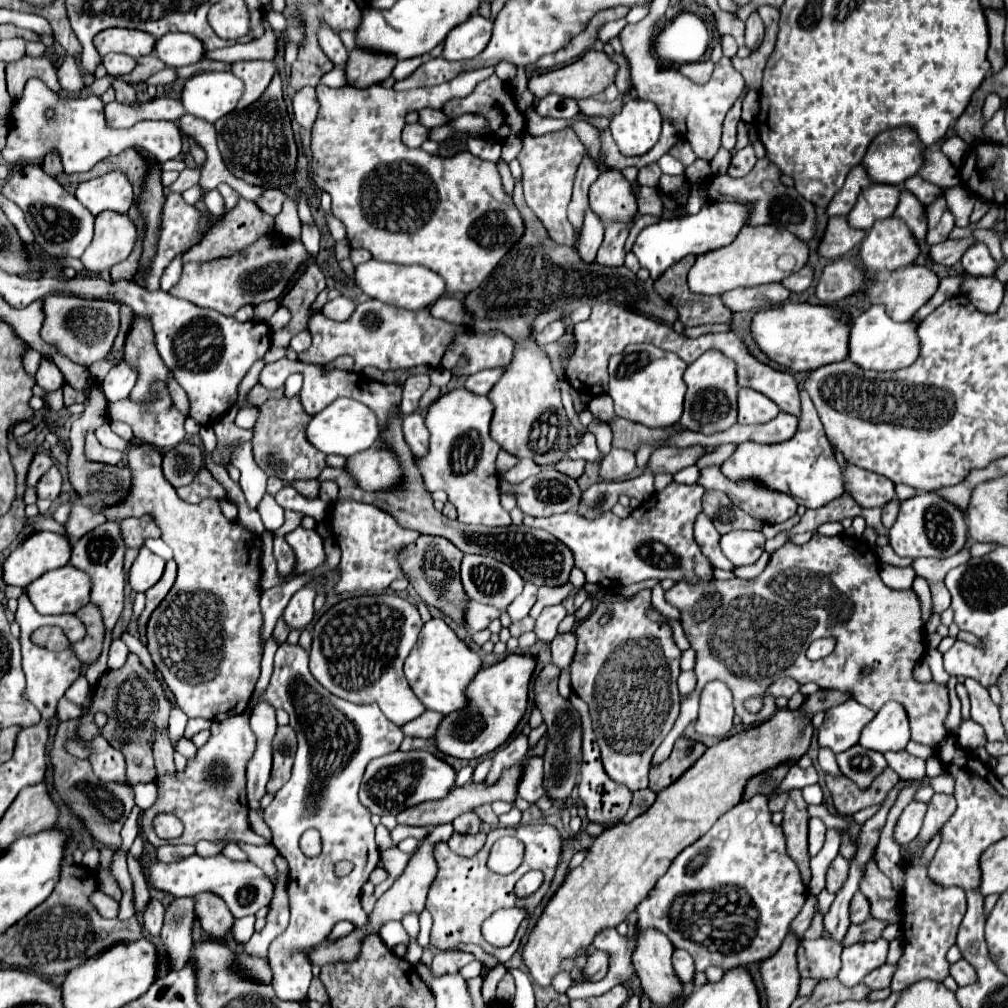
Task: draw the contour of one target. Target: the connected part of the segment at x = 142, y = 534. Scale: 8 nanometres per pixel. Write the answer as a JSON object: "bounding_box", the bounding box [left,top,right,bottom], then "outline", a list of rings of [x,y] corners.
{"bounding_box":[121,515,159,547],"outline":[[[149,515],[141,517],[141,519],[135,519],[135,517],[123,519],[121,521],[121,533],[123,533],[127,547],[141,547],[143,539],[159,537],[159,529]]]}

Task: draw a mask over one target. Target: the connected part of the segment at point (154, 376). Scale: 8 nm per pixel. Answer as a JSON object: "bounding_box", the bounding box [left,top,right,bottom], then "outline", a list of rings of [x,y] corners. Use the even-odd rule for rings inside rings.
{"bounding_box":[125,315,169,401],"outline":[[[139,315],[133,317],[133,325],[125,337],[125,361],[139,371],[139,379],[131,391],[131,399],[135,401],[149,399],[149,385],[153,381],[167,381],[169,369],[157,353],[153,343],[153,325],[149,319],[141,319]]]}

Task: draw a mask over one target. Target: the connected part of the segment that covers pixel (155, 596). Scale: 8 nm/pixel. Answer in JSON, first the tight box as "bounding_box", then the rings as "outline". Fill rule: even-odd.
{"bounding_box":[139,559,177,645],"outline":[[[171,559],[171,561],[167,561],[167,565],[165,565],[165,571],[163,571],[163,577],[151,587],[151,589],[147,589],[145,591],[145,595],[147,595],[147,605],[145,605],[145,611],[141,613],[141,617],[139,617],[139,631],[141,631],[141,643],[145,645],[145,623],[147,623],[147,619],[149,619],[149,615],[153,613],[153,609],[165,599],[165,595],[169,593],[169,589],[171,589],[171,585],[173,585],[173,581],[175,581],[175,573],[177,573],[177,567],[175,567],[175,561]]]}

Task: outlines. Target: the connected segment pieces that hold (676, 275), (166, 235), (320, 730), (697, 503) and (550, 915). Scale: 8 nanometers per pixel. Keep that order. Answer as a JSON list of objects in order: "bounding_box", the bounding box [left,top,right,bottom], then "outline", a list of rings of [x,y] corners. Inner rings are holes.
[{"bounding_box":[655,255,733,327],"outline":[[[687,255],[681,259],[681,263],[675,263],[665,271],[665,275],[655,281],[655,291],[671,301],[679,311],[679,321],[685,327],[699,327],[705,323],[729,323],[733,319],[733,313],[725,303],[721,303],[721,297],[707,297],[689,291],[687,287],[687,273],[695,261],[695,255]]]},{"bounding_box":[135,193,201,289],"outline":[[[179,193],[167,195],[157,255],[151,263],[149,277],[135,279],[139,285],[143,285],[147,289],[159,289],[159,277],[161,277],[163,269],[169,265],[169,261],[177,253],[187,251],[191,245],[195,245],[199,241],[199,233],[197,233],[199,219],[201,219],[201,213],[193,205],[187,205]]]},{"bounding_box":[261,645,403,1001],"outline":[[[279,645],[275,653],[275,669],[271,675],[271,683],[261,699],[273,703],[275,709],[285,709],[289,713],[289,725],[295,729],[299,747],[293,763],[293,773],[291,779],[275,793],[271,805],[263,811],[265,823],[271,829],[273,835],[273,847],[279,851],[281,857],[287,859],[289,863],[289,883],[287,883],[287,895],[289,895],[289,909],[291,909],[291,921],[289,927],[273,939],[269,947],[269,967],[273,973],[271,985],[277,993],[279,999],[283,1001],[305,1001],[307,999],[307,989],[311,983],[311,963],[307,953],[313,947],[319,947],[335,923],[339,921],[351,921],[355,927],[367,927],[369,925],[369,915],[365,915],[361,907],[361,889],[369,881],[371,871],[379,863],[379,847],[375,845],[375,825],[371,823],[371,813],[369,809],[359,801],[359,783],[363,777],[363,771],[367,763],[375,757],[393,753],[399,749],[403,741],[401,729],[391,723],[377,705],[357,705],[349,703],[345,699],[335,697],[333,693],[325,691],[315,677],[309,673],[309,655],[303,651],[299,645]],[[315,827],[321,833],[321,843],[323,851],[317,857],[305,857],[299,849],[299,837],[309,829]],[[339,861],[349,861],[353,863],[353,871],[347,877],[337,877],[335,875],[335,865]]]},{"bounding_box":[523,481,713,587],"outline":[[[673,481],[663,491],[655,491],[655,495],[627,519],[605,513],[595,521],[587,521],[577,513],[561,513],[543,519],[525,517],[523,523],[527,527],[545,529],[563,541],[573,551],[575,565],[585,573],[587,583],[613,587],[643,579],[707,581],[711,579],[713,567],[693,539],[693,523],[701,513],[703,493],[699,485],[679,485]]]},{"bounding_box":[521,709,811,987],"outline":[[[779,709],[769,721],[725,737],[709,747],[677,783],[657,793],[649,811],[631,823],[621,821],[605,829],[591,845],[587,859],[569,873],[563,887],[547,903],[523,945],[521,959],[533,983],[549,987],[553,977],[561,971],[561,959],[577,955],[581,947],[589,949],[599,931],[613,929],[627,921],[649,891],[653,891],[657,879],[665,875],[675,855],[705,835],[725,811],[741,801],[747,779],[785,761],[797,761],[807,753],[811,733],[811,723],[803,719],[799,711]],[[679,789],[689,789],[689,811]]]}]

